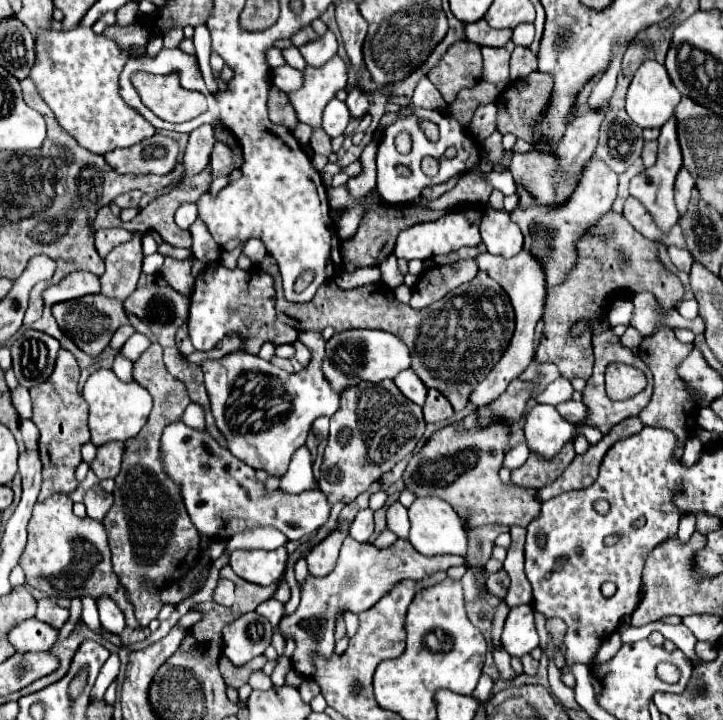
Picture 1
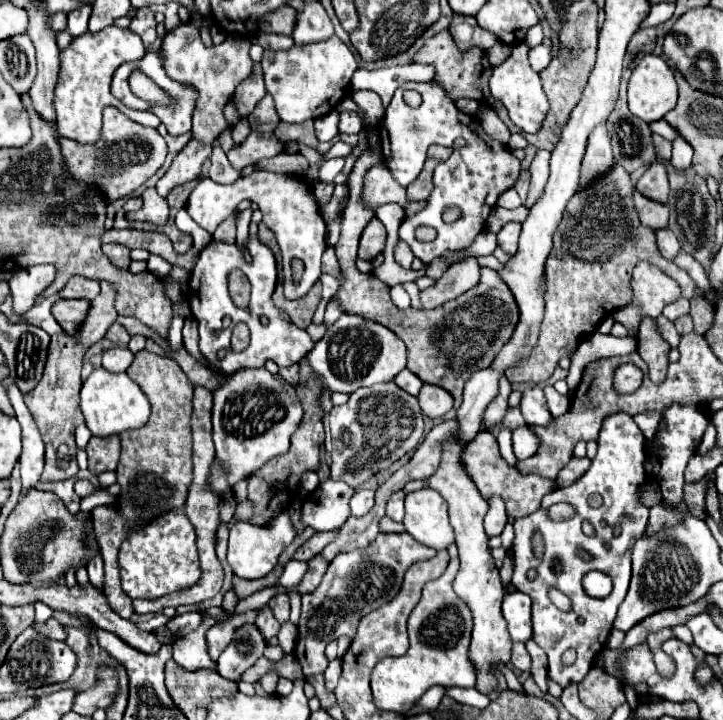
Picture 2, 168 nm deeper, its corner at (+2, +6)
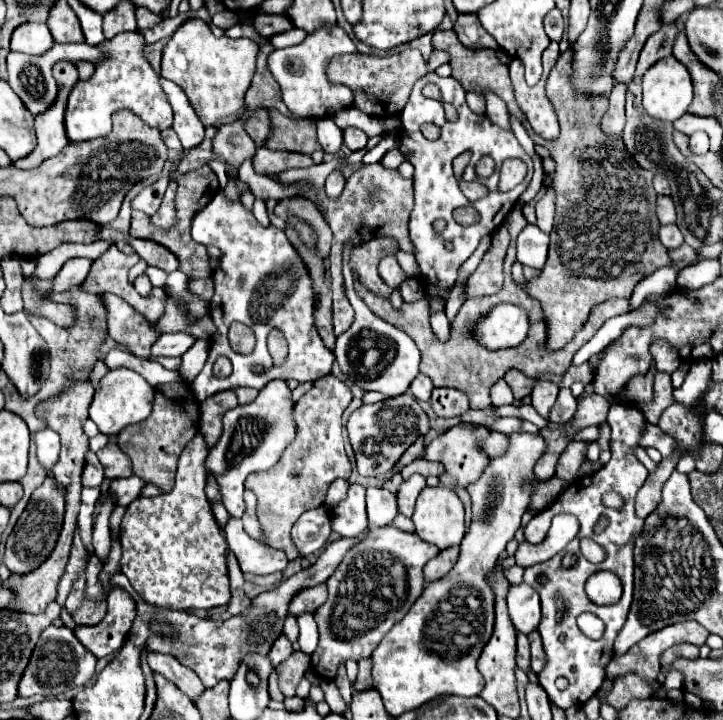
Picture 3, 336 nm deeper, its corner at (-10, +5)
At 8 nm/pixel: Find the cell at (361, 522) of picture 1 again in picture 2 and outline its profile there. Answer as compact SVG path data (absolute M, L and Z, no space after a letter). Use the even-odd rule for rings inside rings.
M358 490L350 498L350 510L352 510L352 516L356 516L356 518L366 516L372 510L372 506L374 506L374 492L372 490Z

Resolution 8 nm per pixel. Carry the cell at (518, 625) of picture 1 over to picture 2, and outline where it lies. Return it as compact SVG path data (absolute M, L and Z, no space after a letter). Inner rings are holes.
M508 592L502 602L502 614L514 642L528 642L532 638L530 598L524 592Z

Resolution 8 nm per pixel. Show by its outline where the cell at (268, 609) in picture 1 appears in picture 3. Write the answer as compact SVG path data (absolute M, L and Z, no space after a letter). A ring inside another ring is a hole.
M280 635L280 639L276 639L276 643L272 645L272 651L268 653L268 657L272 661L272 667L276 669L282 661L286 661L292 655L292 651L294 651L292 643L284 635Z

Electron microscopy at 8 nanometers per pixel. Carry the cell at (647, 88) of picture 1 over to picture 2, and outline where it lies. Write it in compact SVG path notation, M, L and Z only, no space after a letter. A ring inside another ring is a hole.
M644 56L628 82L630 112L644 122L660 120L676 106L676 96L674 70L662 56Z

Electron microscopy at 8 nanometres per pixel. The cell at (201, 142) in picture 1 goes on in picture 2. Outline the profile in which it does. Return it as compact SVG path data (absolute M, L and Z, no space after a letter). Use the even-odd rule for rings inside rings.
M180 24L178 28L170 30L162 40L164 68L168 70L168 76L178 82L190 82L192 86L196 86L196 90L200 90L200 102L196 104L196 110L192 116L192 130L190 130L192 140L198 140L202 144L212 144L212 140L228 128L222 108L232 98L236 86L244 78L248 78L248 74L252 74L254 62L248 54L250 46L252 46L250 38L230 34L220 46L206 48L194 24Z

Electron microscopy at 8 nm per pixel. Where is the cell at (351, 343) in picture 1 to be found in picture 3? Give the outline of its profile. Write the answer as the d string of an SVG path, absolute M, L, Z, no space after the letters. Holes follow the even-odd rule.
M346 275L346 293L356 311L356 319L354 319L352 327L346 333L338 335L338 339L336 339L334 355L336 355L336 361L342 369L342 373L348 375L358 387L362 387L366 391L380 391L388 397L398 397L398 395L406 393L410 383L418 375L420 351L418 351L416 343L404 331L382 321L366 307L366 303L356 293L350 275Z

